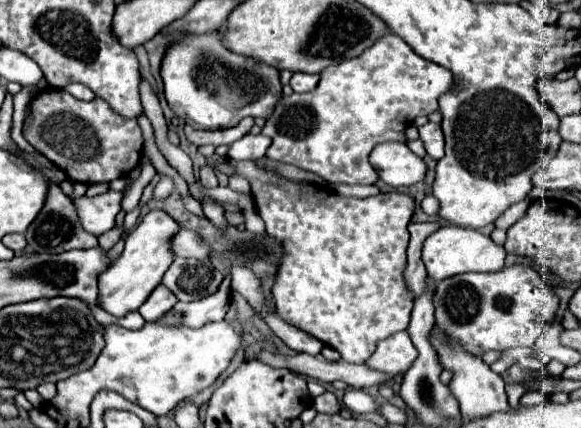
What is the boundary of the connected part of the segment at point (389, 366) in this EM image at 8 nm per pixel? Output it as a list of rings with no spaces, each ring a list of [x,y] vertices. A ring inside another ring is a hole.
[[[396,332],[390,338],[378,342],[378,348],[366,360],[366,366],[394,376],[394,374],[404,374],[416,356],[418,350],[414,350],[410,336],[406,332]]]

